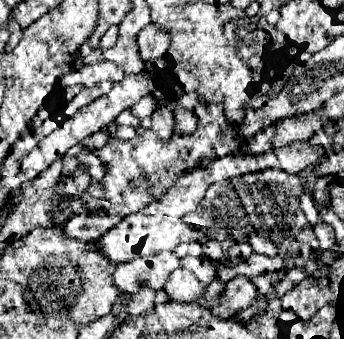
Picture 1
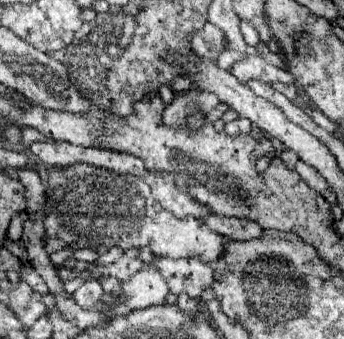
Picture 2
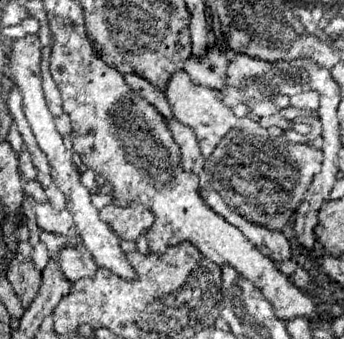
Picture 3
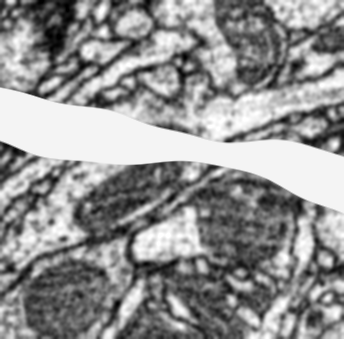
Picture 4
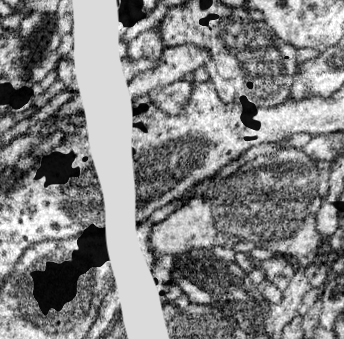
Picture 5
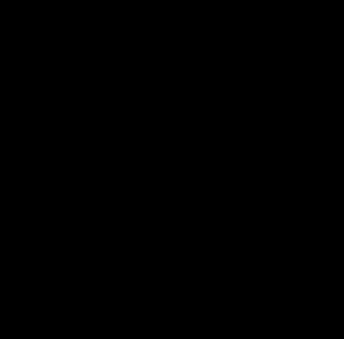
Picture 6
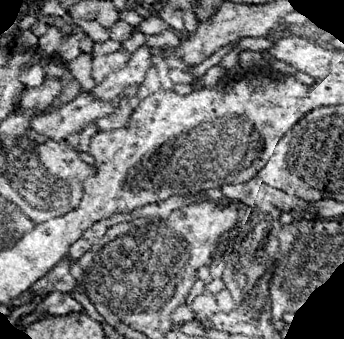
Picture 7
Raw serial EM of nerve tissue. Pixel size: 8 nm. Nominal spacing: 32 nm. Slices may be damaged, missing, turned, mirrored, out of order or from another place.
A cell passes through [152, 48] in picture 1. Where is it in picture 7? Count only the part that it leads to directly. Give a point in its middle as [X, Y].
[103, 66]

